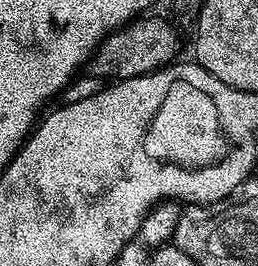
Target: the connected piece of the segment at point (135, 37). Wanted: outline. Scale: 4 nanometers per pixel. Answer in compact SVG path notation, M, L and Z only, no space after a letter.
M140 16L128 22L126 26L108 34L100 42L89 59L89 71L91 70L93 77L122 80L154 74L164 66L172 65L180 57L178 56L180 31L166 17L165 19L147 17L151 16Z

